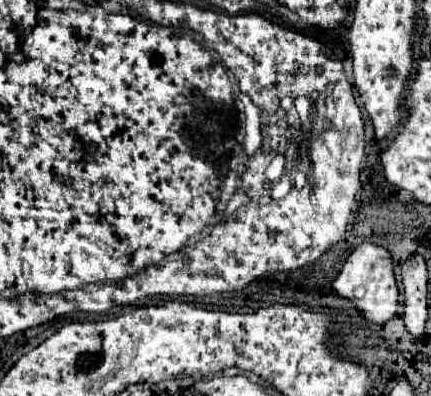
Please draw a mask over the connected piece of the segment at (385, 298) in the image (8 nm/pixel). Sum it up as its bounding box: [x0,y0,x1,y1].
[333,242,399,324]

